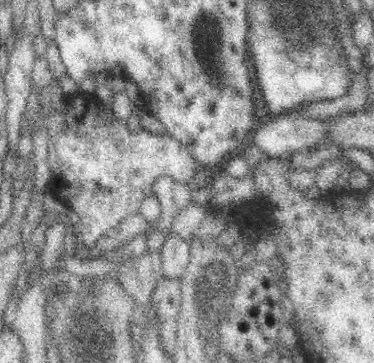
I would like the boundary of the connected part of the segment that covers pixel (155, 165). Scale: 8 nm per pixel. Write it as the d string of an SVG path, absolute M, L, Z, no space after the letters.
M36 56L36 60L34 60L34 64L32 66L32 80L31 80L31 93L35 95L37 102L37 118L35 119L27 119L25 117L25 111L23 112L23 118L21 118L21 128L19 128L19 136L29 136L30 139L34 137L35 133L39 131L45 133L47 135L47 174L48 180L51 180L51 190L53 190L53 182L55 182L55 203L54 206L62 208L63 210L73 210L77 216L79 216L79 220L81 221L80 232L81 232L81 242L85 248L93 248L99 240L103 239L107 234L110 234L114 228L117 228L125 220L128 216L137 214L140 212L141 204L143 200L147 198L147 196L153 196L154 190L153 185L163 177L172 178L177 182L178 185L190 184L193 176L195 176L195 168L197 168L197 164L195 164L196 159L193 158L193 155L190 154L189 149L181 144L178 140L175 140L172 136L169 136L166 132L147 132L142 127L137 128L136 130L130 130L127 127L127 123L125 120L121 120L116 114L115 111L111 107L111 103L107 97L103 97L97 94L94 91L86 91L80 92L76 94L65 94L62 100L62 104L59 109L53 108L53 103L49 101L48 103L42 104L39 100L41 96L41 92L44 88L51 88L52 84L56 80L56 76L51 72L49 63L47 63L47 58Z

